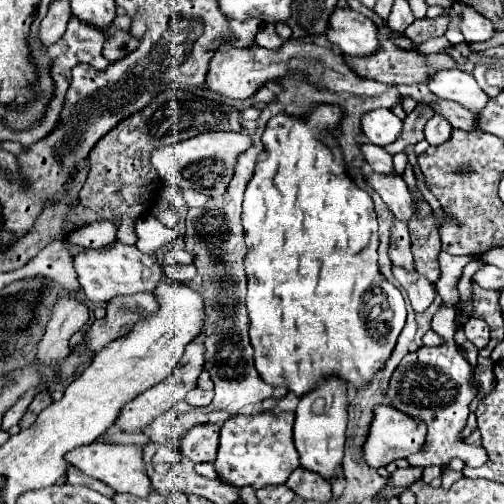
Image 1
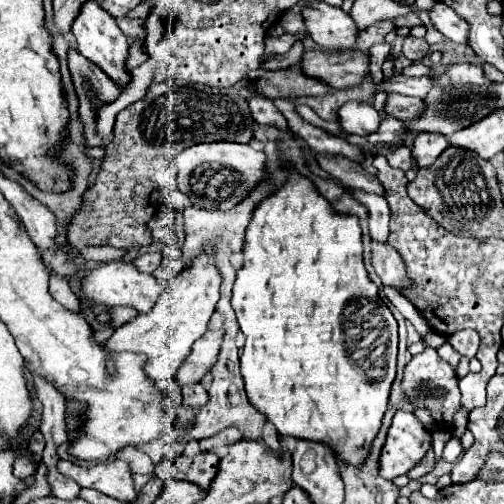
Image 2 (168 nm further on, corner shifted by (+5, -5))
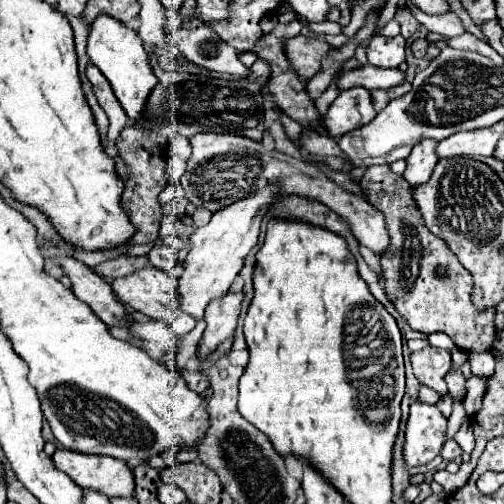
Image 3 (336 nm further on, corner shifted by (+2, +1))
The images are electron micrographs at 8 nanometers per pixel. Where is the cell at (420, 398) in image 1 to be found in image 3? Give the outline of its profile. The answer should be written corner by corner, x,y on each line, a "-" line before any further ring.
427,345
425,349
411,353
411,363
413,363
413,373
421,385
435,389
439,395
447,393
445,373
451,367
449,351

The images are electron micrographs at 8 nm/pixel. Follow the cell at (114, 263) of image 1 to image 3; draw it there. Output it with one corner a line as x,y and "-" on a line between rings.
149,265
149,267
137,271
133,275
117,277
117,279
113,279
113,293
117,295
117,299
123,305
127,305
127,307
131,307
135,311
141,311
147,317
163,319
173,329
173,333
177,333
177,335
185,335
195,327
195,319
179,309
177,279
171,277
167,271
161,271
161,269
155,269
155,267

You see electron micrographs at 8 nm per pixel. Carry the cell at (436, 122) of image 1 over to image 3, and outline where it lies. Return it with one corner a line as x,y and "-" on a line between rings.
421,141
421,145
413,147
413,153
405,159
407,161
407,169
403,173
403,177
409,181
409,185
421,185
425,181
429,181
435,165
437,165
437,143
439,141

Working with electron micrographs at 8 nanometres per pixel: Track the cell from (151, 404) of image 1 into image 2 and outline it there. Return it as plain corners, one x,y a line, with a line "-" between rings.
208,329
192,347
190,355
186,357
184,365
180,367
178,373
178,383
180,387
188,385
188,383
198,383
204,373
208,373
212,369
212,365
218,359
220,353
220,345
222,345
222,337
224,337
224,329

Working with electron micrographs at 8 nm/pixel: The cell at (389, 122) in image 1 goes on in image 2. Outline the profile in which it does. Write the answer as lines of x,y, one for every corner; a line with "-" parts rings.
348,101
338,109
338,123
346,135
370,135
370,131
378,129
380,121
380,113
370,103

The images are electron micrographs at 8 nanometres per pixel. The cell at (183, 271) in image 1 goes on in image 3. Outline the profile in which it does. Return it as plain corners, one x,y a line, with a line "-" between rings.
153,247
149,251
149,263
157,269
171,271
177,265
177,249
173,249
173,247

